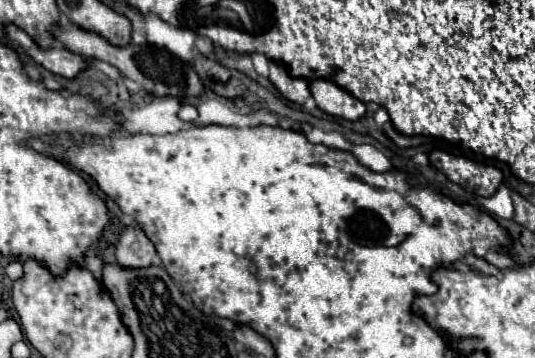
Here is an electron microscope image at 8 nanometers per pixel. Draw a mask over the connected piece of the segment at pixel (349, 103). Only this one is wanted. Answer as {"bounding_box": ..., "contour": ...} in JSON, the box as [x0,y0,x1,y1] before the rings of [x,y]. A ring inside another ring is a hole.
{"bounding_box":[311,79,365,121],"contour":[[[315,79],[311,83],[311,95],[317,107],[333,117],[343,117],[349,121],[357,121],[365,115],[365,103],[355,99],[351,93],[343,91],[339,85],[329,79]]]}

